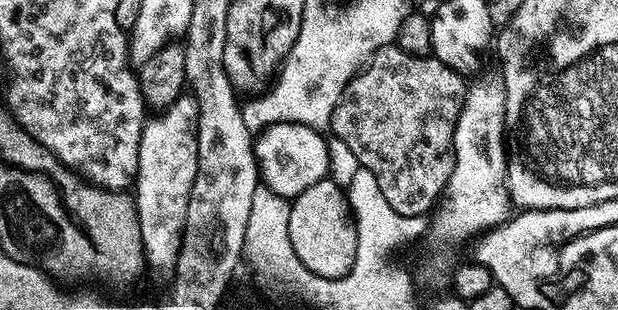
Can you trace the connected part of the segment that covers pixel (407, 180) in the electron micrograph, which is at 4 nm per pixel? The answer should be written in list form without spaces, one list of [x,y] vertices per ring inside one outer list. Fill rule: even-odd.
[[[384,47],[369,57],[348,84],[333,112],[330,132],[352,151],[359,167],[368,168],[377,176],[388,203],[398,214],[408,217],[429,215],[438,198],[447,191],[453,174],[452,139],[465,91],[465,77],[435,56],[411,56],[401,48]]]

